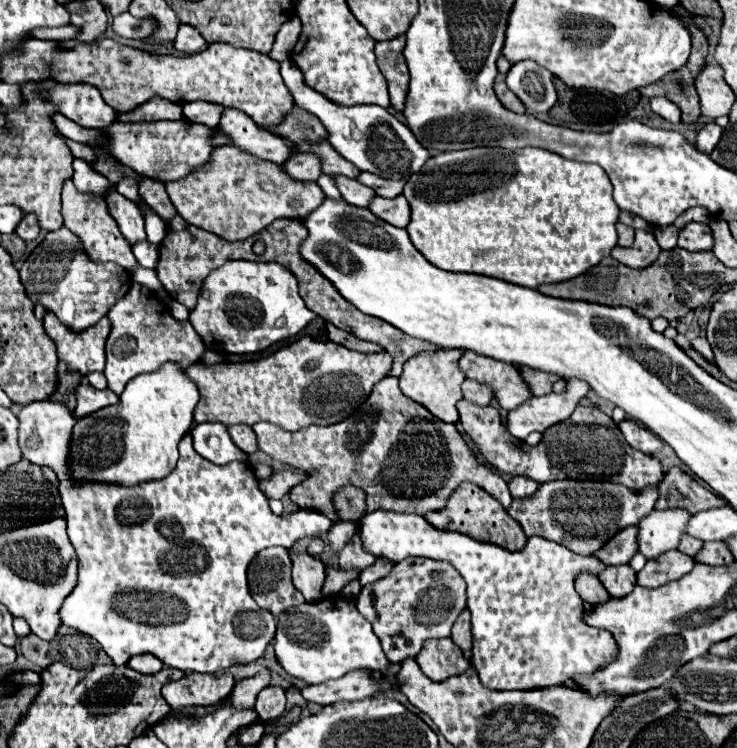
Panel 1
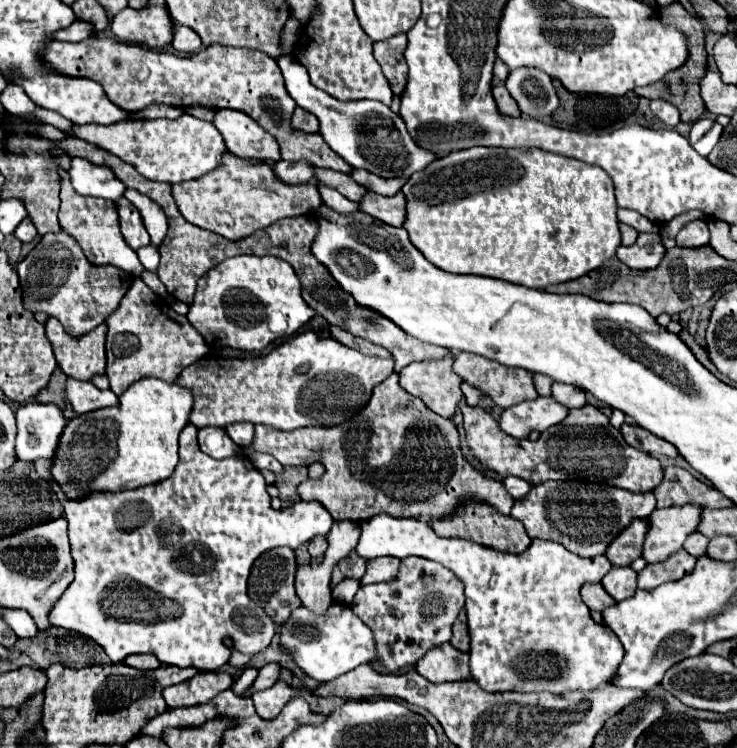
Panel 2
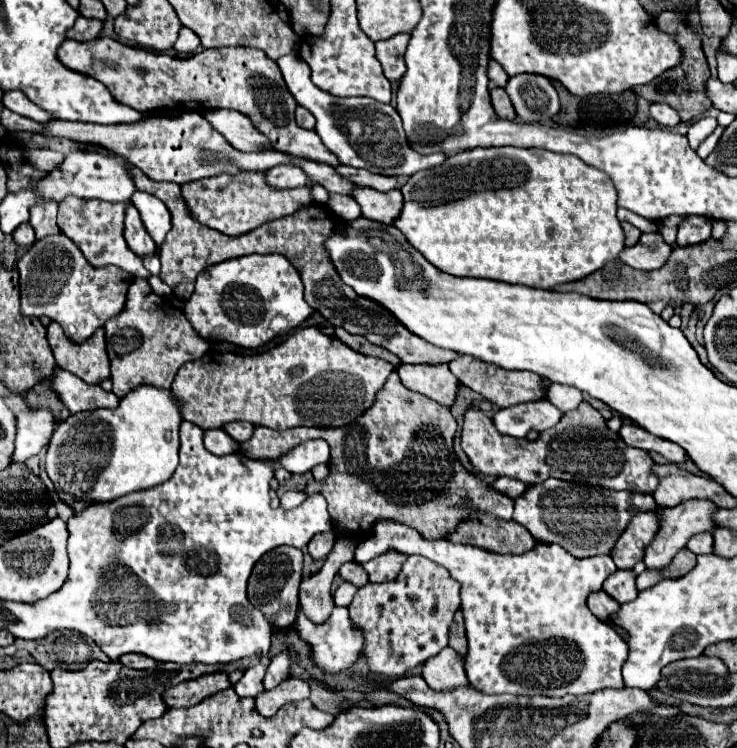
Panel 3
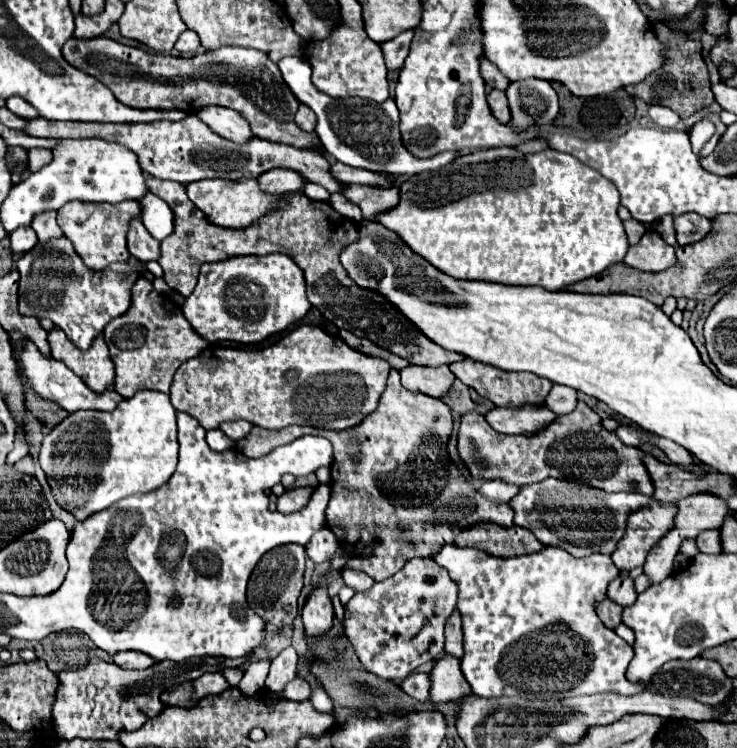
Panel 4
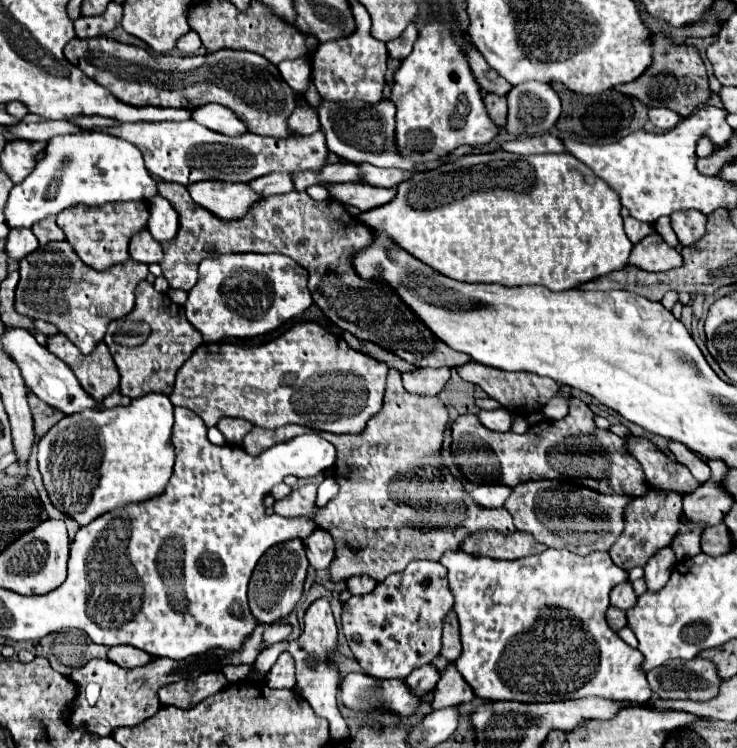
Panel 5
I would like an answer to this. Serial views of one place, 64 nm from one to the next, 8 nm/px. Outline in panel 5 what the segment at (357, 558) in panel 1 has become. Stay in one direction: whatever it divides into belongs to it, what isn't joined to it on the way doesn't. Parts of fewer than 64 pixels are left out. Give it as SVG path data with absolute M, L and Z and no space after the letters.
M352 576L352 580L346 580L346 586L354 596L362 596L362 594L368 594L374 590L376 580L372 580L368 576Z

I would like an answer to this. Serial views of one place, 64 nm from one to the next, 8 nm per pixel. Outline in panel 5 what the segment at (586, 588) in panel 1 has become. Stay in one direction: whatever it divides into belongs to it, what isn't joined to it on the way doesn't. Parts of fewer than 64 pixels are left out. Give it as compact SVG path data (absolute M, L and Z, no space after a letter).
M608 606L608 610L606 610L606 622L608 622L608 626L610 626L612 630L616 630L616 632L618 632L620 628L624 628L624 626L626 626L626 614L624 614L624 610Z

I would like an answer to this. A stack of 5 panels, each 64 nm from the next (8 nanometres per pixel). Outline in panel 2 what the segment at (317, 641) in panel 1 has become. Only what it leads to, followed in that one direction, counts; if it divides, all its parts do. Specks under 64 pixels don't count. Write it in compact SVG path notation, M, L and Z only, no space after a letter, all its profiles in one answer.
M332 600L324 614L316 614L300 606L292 610L292 616L288 616L280 628L280 650L286 652L306 676L318 682L334 680L360 664L378 662L372 630L352 612L348 604Z

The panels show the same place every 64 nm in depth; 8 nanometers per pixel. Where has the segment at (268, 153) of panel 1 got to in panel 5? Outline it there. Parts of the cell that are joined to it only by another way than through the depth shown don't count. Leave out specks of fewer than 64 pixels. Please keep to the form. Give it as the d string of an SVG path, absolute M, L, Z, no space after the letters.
M204 104L196 110L192 110L192 118L196 122L200 122L202 126L206 126L214 132L220 132L224 136L240 136L248 130L232 110L228 110L220 104Z

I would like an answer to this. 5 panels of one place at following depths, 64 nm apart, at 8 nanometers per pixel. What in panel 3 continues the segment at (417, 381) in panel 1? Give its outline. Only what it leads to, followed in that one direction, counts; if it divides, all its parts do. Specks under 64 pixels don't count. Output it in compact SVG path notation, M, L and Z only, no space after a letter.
M402 364L396 372L408 390L440 402L446 408L454 404L460 382L448 370L448 364Z

